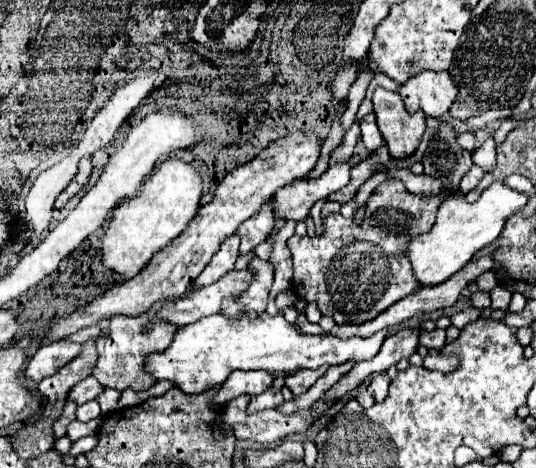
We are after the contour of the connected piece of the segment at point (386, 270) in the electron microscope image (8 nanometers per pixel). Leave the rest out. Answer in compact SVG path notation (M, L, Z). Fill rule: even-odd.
M386 180L380 184L370 200L366 202L366 218L362 226L356 226L354 220L344 220L338 212L330 214L324 222L324 236L322 238L308 238L308 236L292 236L286 244L292 252L294 262L294 278L292 288L296 288L296 294L304 298L306 302L316 302L324 316L332 316L336 324L362 324L378 314L382 314L388 306L392 306L396 300L414 294L418 290L418 282L414 278L414 272L410 268L410 262L404 258L404 248L410 242L410 238L424 234L432 228L438 206L450 198L452 194L436 194L436 198L420 198L420 194L412 194L404 188L400 180Z

